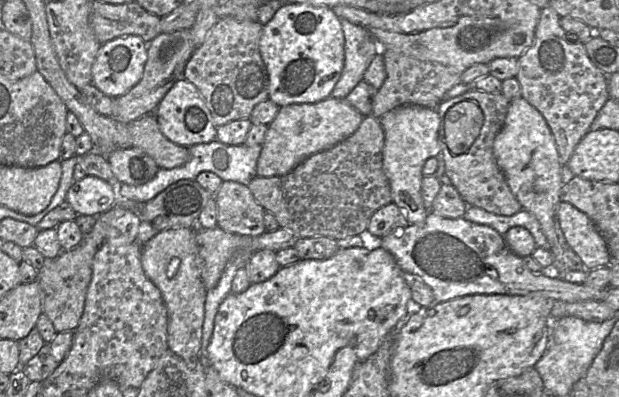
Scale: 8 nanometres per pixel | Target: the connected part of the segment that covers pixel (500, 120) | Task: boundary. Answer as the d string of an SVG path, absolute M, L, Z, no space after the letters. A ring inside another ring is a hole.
M471 87L461 95L442 100L436 107L440 117L439 142L447 182L457 189L461 198L468 206L479 207L488 212L504 216L514 215L522 209L519 201L511 192L493 154L494 139L504 124L509 104L510 101L502 93L488 93ZM465 100L474 101L479 105L483 112L484 121L478 136L471 146L465 152L454 155L449 151L448 145L444 142L442 121L444 122L445 114L449 108Z

